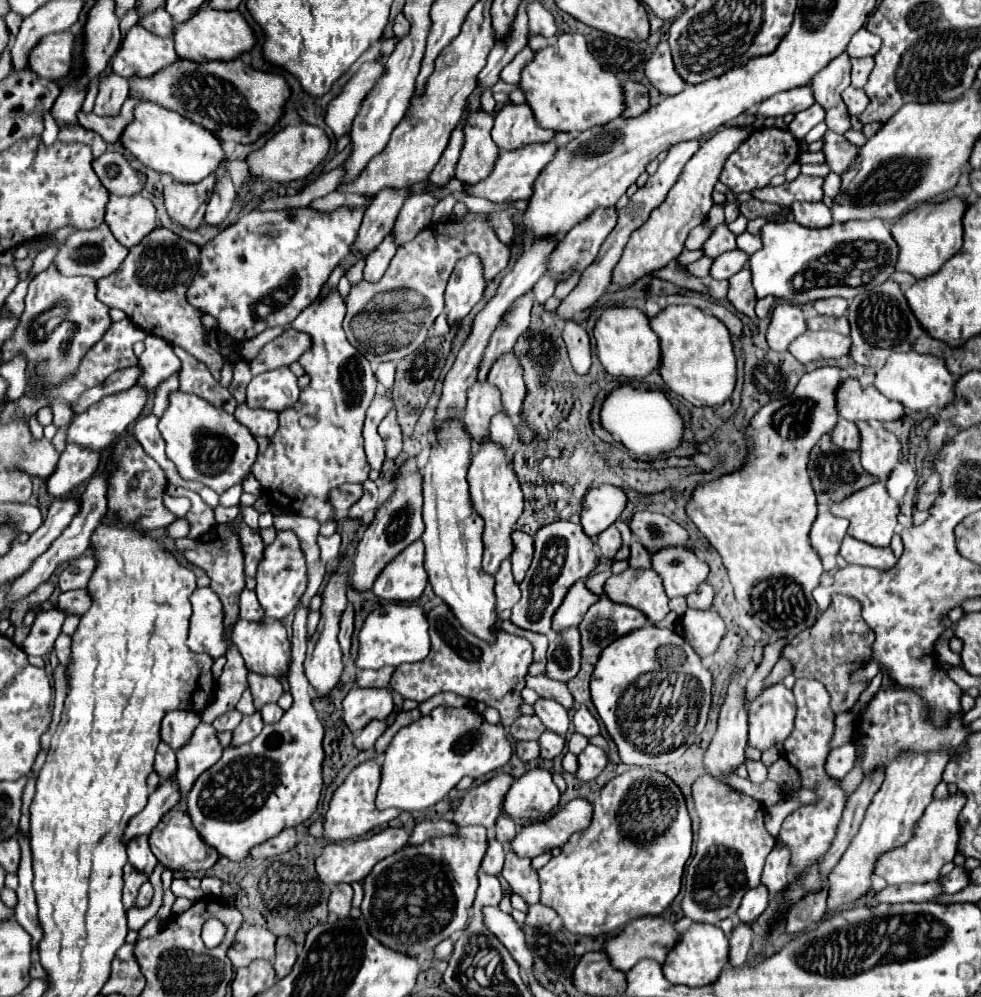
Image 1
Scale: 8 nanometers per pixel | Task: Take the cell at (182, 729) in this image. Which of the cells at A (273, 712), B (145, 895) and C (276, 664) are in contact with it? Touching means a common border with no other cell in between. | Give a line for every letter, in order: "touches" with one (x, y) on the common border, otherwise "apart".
A: apart
B: apart
C: apart

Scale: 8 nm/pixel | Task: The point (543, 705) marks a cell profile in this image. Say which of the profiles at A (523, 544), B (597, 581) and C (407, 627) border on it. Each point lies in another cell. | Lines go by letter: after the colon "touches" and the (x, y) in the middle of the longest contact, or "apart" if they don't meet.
A: apart
B: apart
C: apart

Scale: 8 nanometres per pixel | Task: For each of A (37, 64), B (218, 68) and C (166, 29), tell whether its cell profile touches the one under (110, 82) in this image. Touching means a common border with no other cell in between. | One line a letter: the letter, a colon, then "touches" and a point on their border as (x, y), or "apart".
A: apart
B: touches (128, 87)
C: apart

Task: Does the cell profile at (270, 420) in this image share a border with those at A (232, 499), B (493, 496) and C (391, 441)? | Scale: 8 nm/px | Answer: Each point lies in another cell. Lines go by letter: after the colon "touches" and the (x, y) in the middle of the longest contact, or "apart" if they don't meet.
A: apart
B: apart
C: apart

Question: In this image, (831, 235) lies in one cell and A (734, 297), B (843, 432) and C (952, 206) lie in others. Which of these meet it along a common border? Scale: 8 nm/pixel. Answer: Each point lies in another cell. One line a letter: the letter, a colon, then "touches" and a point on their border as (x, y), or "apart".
A: touches (752, 283)
B: apart
C: touches (896, 244)

